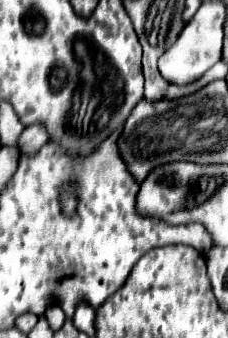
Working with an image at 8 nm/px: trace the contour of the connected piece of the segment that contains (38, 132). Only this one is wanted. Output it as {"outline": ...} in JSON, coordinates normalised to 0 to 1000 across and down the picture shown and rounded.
{"outline":[[[118,373],[83,414],[75,414],[75,438],[92,450],[118,450],[118,456],[145,456],[162,438],[180,438],[189,426],[206,420],[206,396],[197,396],[197,379],[189,373]]]}

